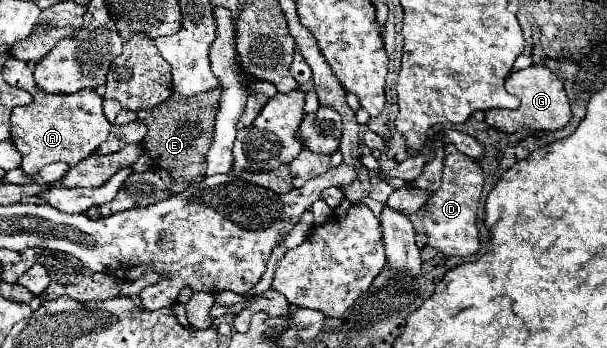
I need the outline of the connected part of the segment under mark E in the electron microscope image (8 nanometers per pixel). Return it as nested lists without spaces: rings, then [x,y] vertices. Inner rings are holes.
[[[221,86],[203,94],[195,94],[191,98],[183,98],[179,94],[171,94],[167,102],[155,106],[155,110],[141,110],[139,122],[145,122],[147,136],[143,138],[143,148],[149,152],[155,166],[163,166],[169,170],[173,178],[171,194],[183,192],[187,186],[201,182],[205,178],[205,156],[211,148],[215,134],[215,114],[219,108]]]

